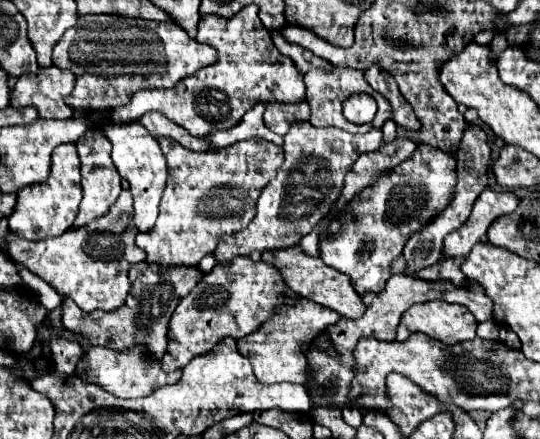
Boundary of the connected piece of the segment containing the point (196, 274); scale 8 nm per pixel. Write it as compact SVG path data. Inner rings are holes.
M135 265L131 277L131 291L127 295L127 301L115 309L115 311L79 311L79 307L71 299L63 299L61 309L61 323L67 331L83 335L83 341L79 345L87 353L89 347L101 345L115 351L131 349L133 345L143 345L149 353L149 363L155 363L163 357L167 349L167 323L181 301L203 277L197 267L173 267L167 269L171 277L161 277L161 269L151 265Z

